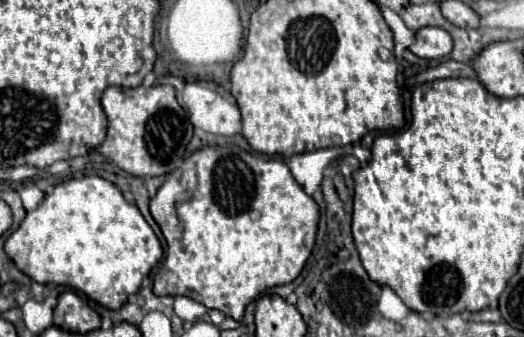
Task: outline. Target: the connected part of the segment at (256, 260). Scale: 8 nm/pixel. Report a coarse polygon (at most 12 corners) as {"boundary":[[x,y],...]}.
{"boundary":[[203,146],[151,198],[155,294],[235,320],[319,222],[285,162]]}

